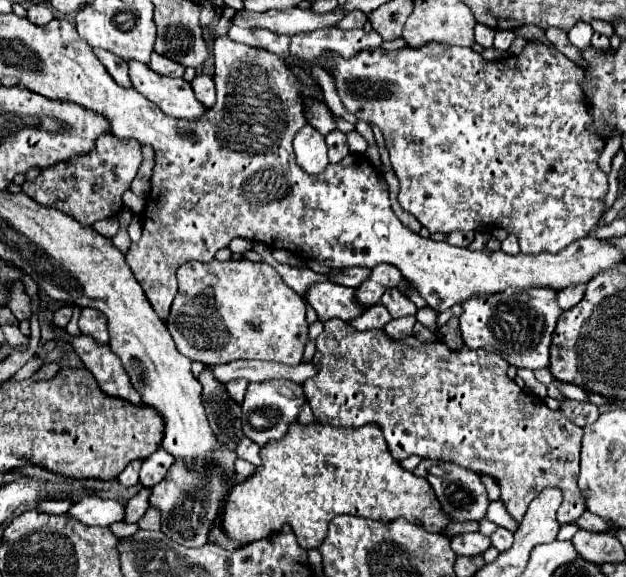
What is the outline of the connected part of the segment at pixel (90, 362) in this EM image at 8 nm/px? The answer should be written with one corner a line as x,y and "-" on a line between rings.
57,329
57,331
73,343
75,353
81,357
83,365
93,373
101,391
105,391
107,395
125,399
133,405
141,405
141,395
135,391
135,387
131,387
127,373
123,371
123,365
111,353
109,347
99,347
95,339
87,335
71,337
63,329

